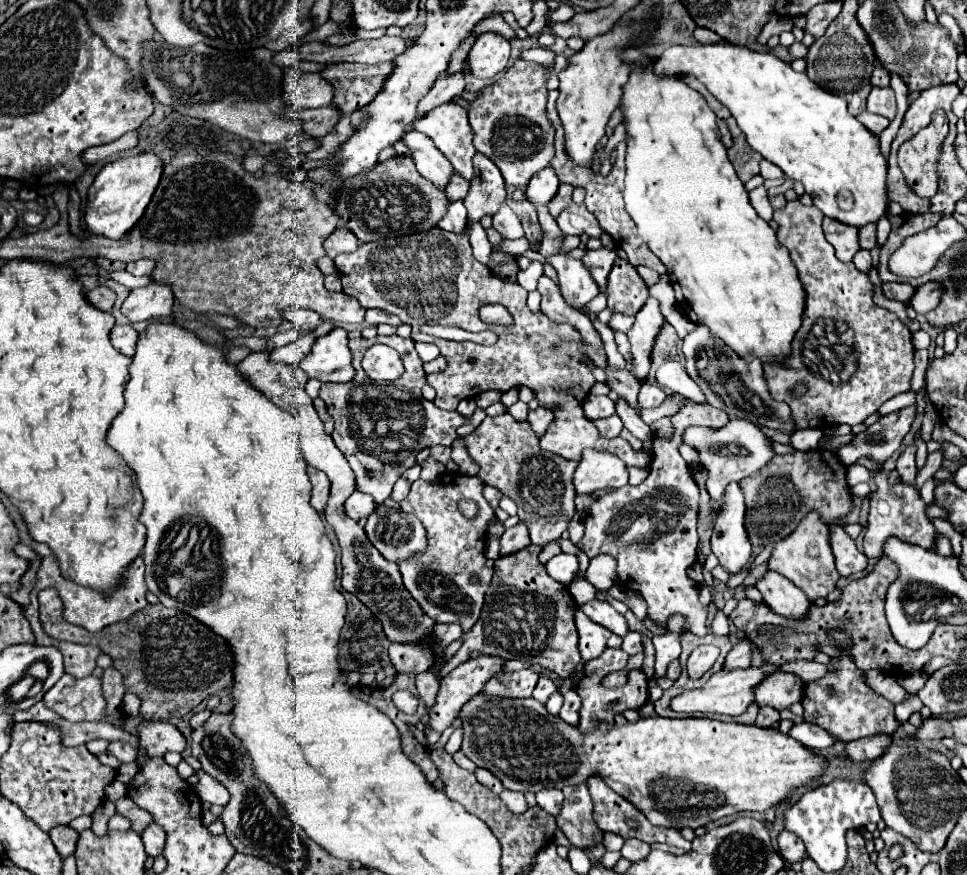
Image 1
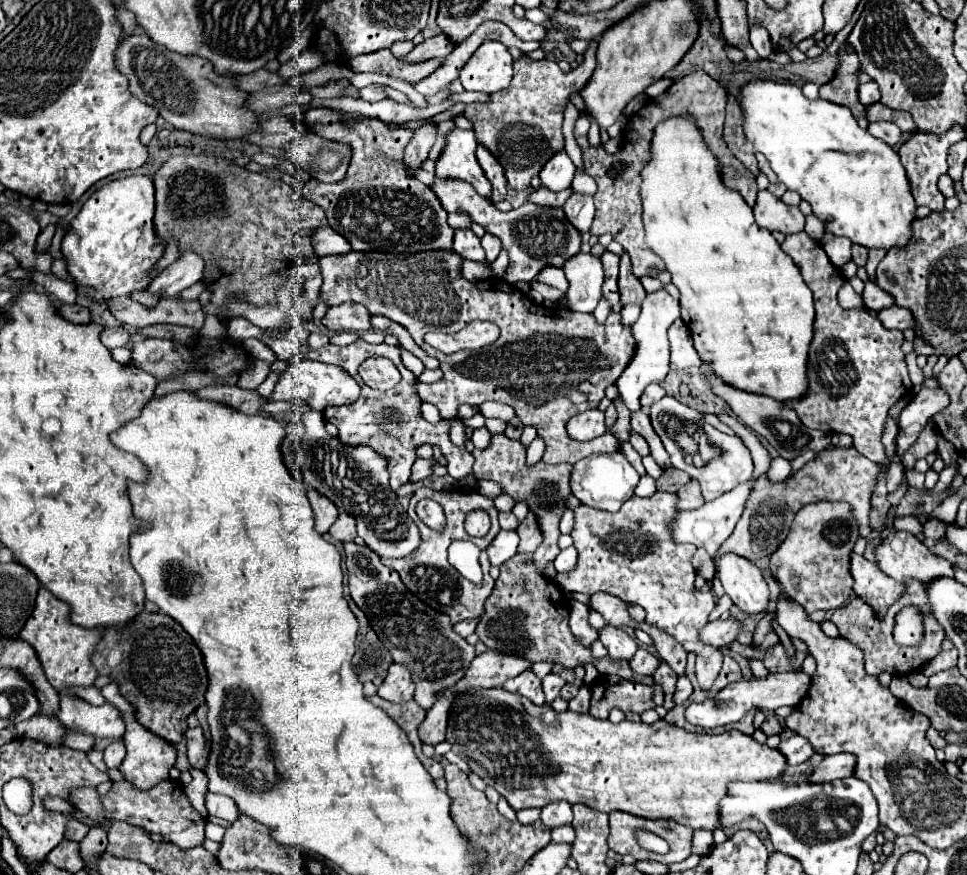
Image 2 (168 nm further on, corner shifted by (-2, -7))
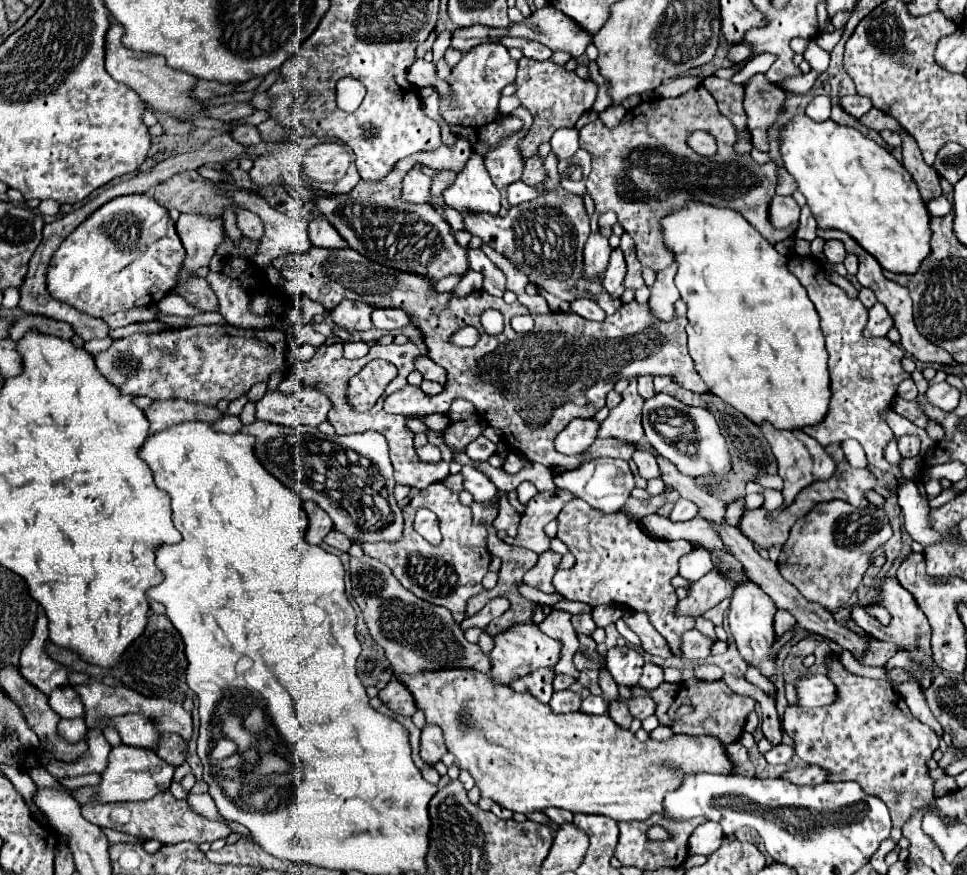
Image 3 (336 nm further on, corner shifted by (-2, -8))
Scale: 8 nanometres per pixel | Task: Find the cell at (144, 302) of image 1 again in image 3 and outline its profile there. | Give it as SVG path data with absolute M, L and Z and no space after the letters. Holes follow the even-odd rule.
M182 212L176 222L176 232L188 254L180 274L180 282L186 282L200 266L208 266L216 248L224 242L224 220L220 216Z

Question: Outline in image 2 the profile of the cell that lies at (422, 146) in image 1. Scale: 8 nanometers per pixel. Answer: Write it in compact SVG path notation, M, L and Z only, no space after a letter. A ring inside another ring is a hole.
M434 177L434 183L430 185L430 189L438 195L442 207L448 213L464 211L472 217L474 223L480 223L488 233L502 239L502 247L510 255L510 267L506 269L504 279L512 285L516 281L532 281L536 273L546 265L562 267L566 259L570 259L572 255L576 255L576 251L580 251L582 237L578 235L578 231L574 231L574 227L570 227L570 221L566 219L562 209L550 209L550 207L538 207L534 203L524 203L518 209L502 213L496 207L492 207L490 199L480 197L466 181L456 179L456 177L448 177L448 179Z

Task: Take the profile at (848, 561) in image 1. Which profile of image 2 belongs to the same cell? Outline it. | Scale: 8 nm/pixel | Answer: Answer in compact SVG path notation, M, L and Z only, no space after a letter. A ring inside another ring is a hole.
M850 555L850 573L854 579L854 593L864 597L880 615L902 595L904 585L884 575L876 563L866 561L862 555Z

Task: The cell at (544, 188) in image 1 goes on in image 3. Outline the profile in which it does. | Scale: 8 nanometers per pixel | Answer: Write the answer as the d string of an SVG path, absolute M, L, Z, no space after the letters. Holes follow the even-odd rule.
M560 128L558 132L554 132L550 144L558 160L574 156L574 152L578 150L578 128Z

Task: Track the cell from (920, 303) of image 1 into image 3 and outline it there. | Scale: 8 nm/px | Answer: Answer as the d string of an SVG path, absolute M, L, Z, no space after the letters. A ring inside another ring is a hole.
M876 302L872 308L870 308L870 318L868 318L868 324L864 328L864 334L866 336L886 336L888 330L894 326L892 324L894 320L890 320L890 314L888 310Z

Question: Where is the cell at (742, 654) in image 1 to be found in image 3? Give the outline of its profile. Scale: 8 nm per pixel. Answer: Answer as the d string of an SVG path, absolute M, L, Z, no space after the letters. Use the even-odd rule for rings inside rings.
M778 610L778 612L776 612L774 628L776 628L778 636L786 634L786 632L788 632L788 630L792 630L794 626L796 626L796 618L794 618L790 612L786 612L786 610Z

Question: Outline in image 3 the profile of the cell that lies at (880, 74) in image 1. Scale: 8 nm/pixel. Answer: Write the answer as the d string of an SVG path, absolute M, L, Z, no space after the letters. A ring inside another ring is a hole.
M854 94L854 96L840 98L840 106L842 106L842 110L848 112L850 116L860 118L860 116L864 116L864 114L872 108L872 102L870 102L870 98L866 98L866 96Z

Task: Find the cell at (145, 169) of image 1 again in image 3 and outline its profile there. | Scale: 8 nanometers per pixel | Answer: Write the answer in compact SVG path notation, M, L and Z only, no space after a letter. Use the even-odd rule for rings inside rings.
M152 194L118 196L92 212L54 252L46 288L58 302L104 318L134 306L156 306L178 284L186 250L174 222Z

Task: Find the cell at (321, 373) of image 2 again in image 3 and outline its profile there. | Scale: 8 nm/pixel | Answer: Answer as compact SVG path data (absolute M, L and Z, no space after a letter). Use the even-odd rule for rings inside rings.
M304 388L296 394L282 394L282 392L266 392L262 400L258 400L256 404L256 420L262 422L272 422L272 424L282 424L282 426L292 426L292 428L300 428L300 426L318 426L326 420L330 408L330 400L326 400L326 396L322 396L318 390L314 388Z

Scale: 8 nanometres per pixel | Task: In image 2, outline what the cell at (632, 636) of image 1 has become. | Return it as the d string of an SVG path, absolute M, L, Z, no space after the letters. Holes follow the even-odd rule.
M638 649L636 655L630 659L630 667L634 673L640 673L640 675L652 675L654 669L658 667L658 657L652 655L650 651L646 649Z

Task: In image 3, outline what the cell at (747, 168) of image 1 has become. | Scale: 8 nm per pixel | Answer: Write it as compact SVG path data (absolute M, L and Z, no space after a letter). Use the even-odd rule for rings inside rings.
M708 76L702 86L706 86L706 90L714 96L720 112L738 128L738 132L740 132L740 140L736 144L738 152L750 152L752 146L746 140L746 132L744 132L744 128L746 128L746 112L742 108L744 88L732 84L730 80L722 80L716 76Z

